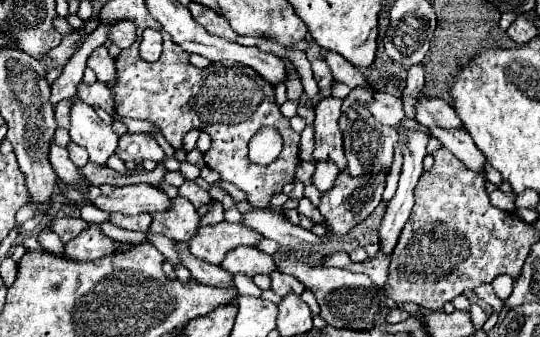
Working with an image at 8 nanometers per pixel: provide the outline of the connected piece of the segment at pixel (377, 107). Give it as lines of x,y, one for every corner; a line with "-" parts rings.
378,92
374,96
374,102
370,104
370,112
380,124
386,126
400,126
400,122
404,120
402,100
384,92

